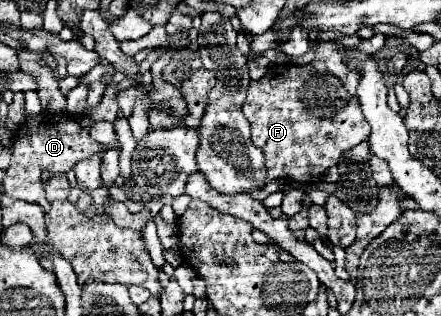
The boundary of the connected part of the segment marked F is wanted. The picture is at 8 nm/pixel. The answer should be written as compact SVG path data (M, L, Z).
M321 42L316 50L316 59L310 65L270 65L268 71L258 79L250 81L246 101L242 111L250 123L252 141L262 149L266 157L268 181L296 181L296 183L314 183L322 177L328 167L334 167L344 151L364 141L370 133L360 103L356 97L358 73L348 69L334 42Z

